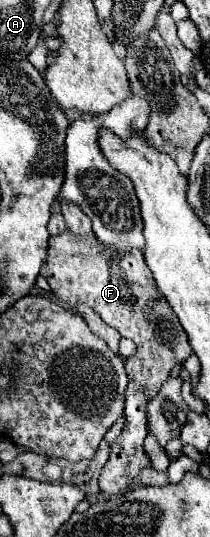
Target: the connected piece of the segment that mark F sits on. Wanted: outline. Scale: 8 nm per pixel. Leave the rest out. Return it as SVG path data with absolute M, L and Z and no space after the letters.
M62 231L48 239L46 267L46 279L56 299L70 307L76 307L78 303L92 307L110 327L118 329L122 337L128 337L138 345L138 351L126 359L126 375L130 379L124 407L126 423L118 439L110 445L110 459L98 479L104 497L122 495L128 491L134 477L138 477L138 473L150 463L142 447L146 439L146 401L150 399L150 393L168 379L172 367L182 365L192 355L192 349L182 325L174 313L170 313L170 307L138 249L134 249L130 257L122 257L122 253L114 253L114 249L102 245L94 235L78 237L70 231Z

